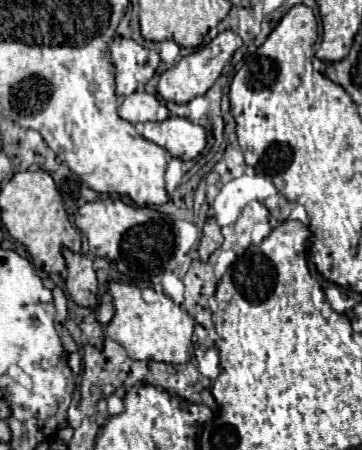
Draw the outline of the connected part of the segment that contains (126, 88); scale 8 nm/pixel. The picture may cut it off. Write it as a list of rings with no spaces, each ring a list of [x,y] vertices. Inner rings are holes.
[[[114,36],[110,44],[110,60],[116,68],[116,94],[128,96],[142,88],[156,72],[160,56],[156,50],[144,48],[130,38]]]

